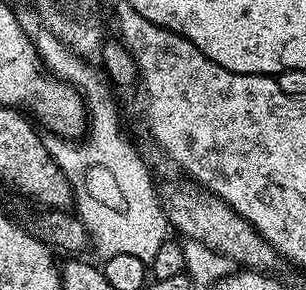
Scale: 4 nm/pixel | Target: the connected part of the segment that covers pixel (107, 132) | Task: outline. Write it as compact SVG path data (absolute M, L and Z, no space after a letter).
M51 35L44 36L36 42L41 61L55 77L73 83L86 105L89 124L84 138L86 144L55 134L49 135L44 143L73 186L74 208L89 234L91 249L102 260L129 254L149 264L169 237L169 220L147 164L122 132L111 81L104 74L88 80L88 70L84 65L70 64L69 60L74 56L71 49Z

